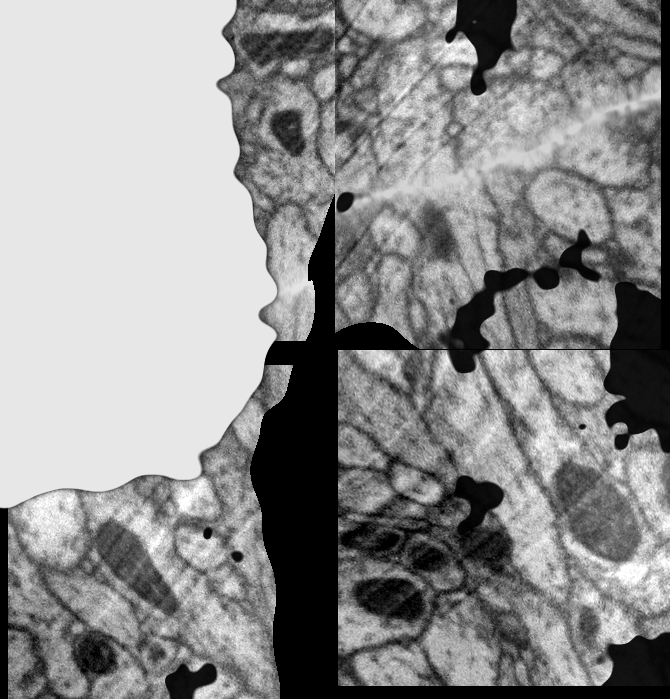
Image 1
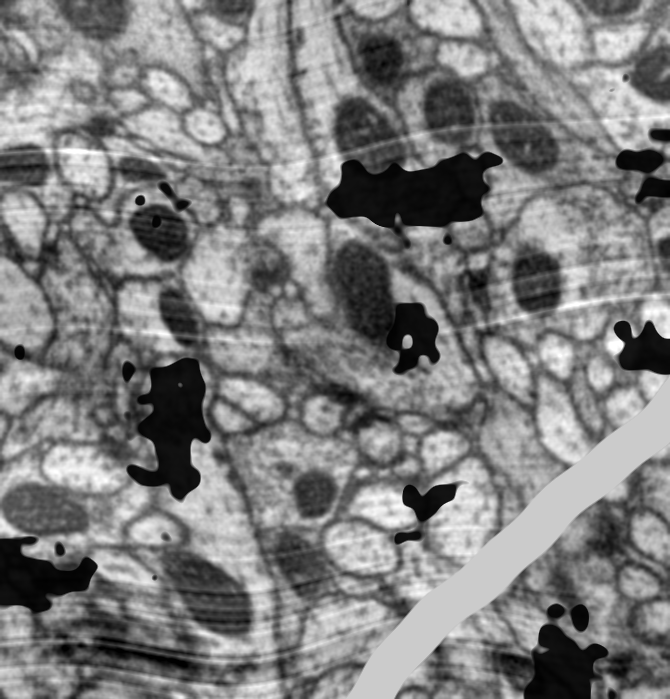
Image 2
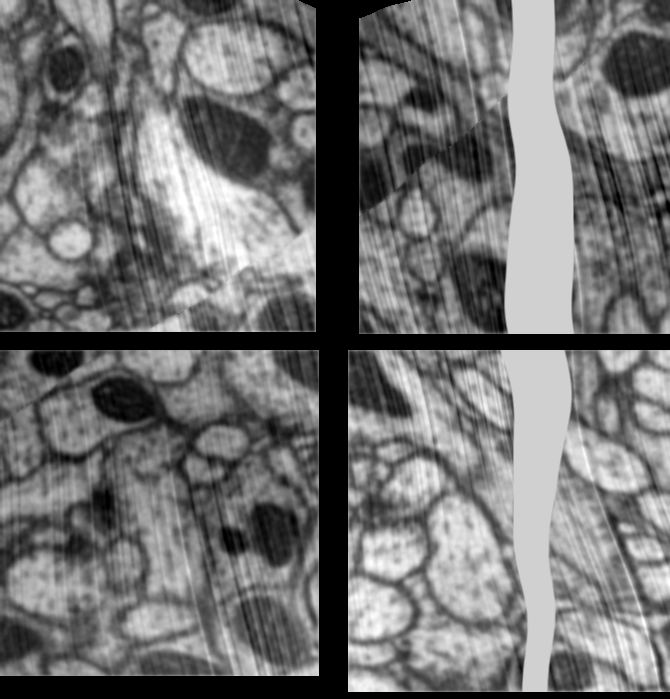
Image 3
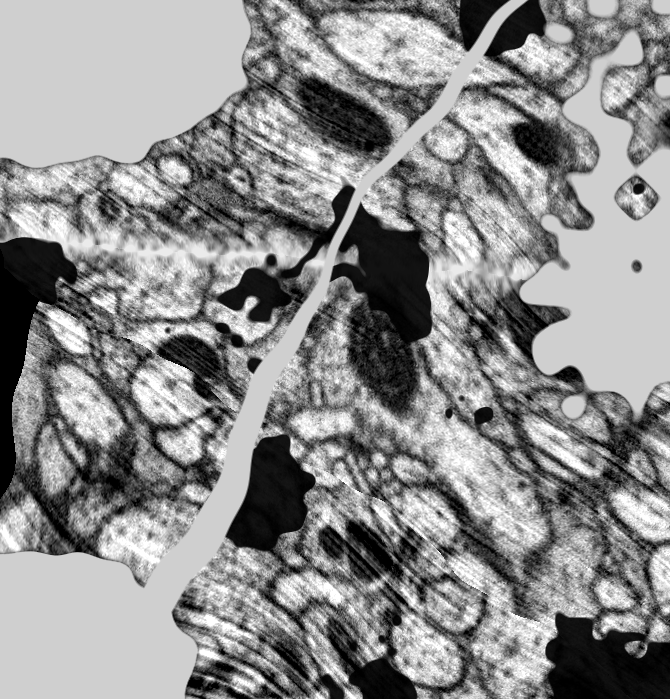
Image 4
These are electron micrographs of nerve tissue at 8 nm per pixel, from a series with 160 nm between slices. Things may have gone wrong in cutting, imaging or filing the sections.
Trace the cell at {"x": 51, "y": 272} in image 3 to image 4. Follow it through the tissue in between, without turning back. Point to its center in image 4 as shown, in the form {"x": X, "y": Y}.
{"x": 136, "y": 180}

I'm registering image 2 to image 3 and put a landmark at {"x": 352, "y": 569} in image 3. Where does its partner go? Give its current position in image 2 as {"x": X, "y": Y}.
{"x": 363, "y": 513}

